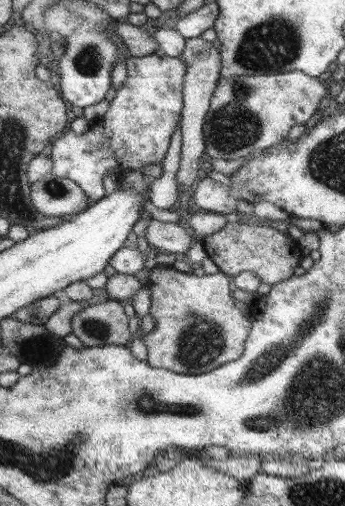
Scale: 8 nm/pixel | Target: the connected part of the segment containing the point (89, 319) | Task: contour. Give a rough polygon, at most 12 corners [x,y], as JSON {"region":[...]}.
{"region":[[116,300],[70,321],[84,348],[127,346],[127,317]]}

